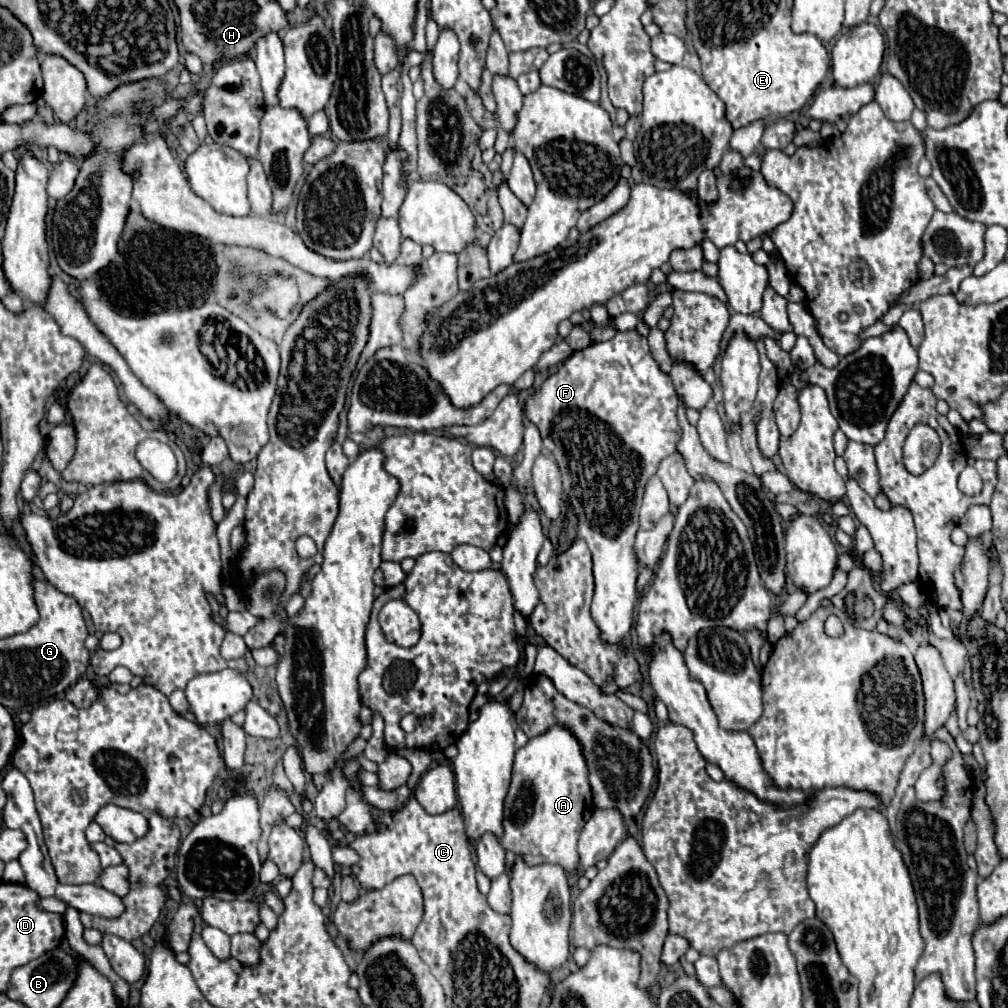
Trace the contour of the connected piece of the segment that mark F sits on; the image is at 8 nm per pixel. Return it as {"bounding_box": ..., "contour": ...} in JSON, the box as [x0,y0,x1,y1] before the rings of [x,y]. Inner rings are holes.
{"bounding_box":[526,330,682,644],"contour":[[[636,330],[616,332],[616,336],[612,340],[608,340],[608,342],[592,344],[592,346],[584,348],[584,350],[572,352],[572,356],[566,358],[564,364],[552,376],[548,376],[548,380],[544,380],[544,384],[538,390],[534,390],[534,394],[526,402],[526,416],[528,416],[528,420],[532,420],[538,426],[546,450],[554,456],[554,460],[560,466],[564,490],[566,490],[566,494],[570,498],[570,504],[572,504],[576,516],[578,516],[578,534],[580,534],[580,538],[584,538],[588,542],[588,548],[592,552],[592,558],[594,558],[592,618],[594,618],[596,626],[602,632],[600,634],[602,640],[608,642],[608,644],[622,644],[626,640],[630,628],[632,628],[632,622],[634,622],[632,616],[634,616],[634,604],[636,604],[636,576],[638,576],[638,566],[636,566],[638,562],[636,562],[636,556],[634,556],[634,538],[636,538],[636,532],[638,532],[638,512],[640,512],[640,506],[642,506],[642,496],[644,496],[644,488],[646,488],[648,478],[656,474],[660,460],[664,460],[672,452],[676,452],[676,444],[678,444],[678,440],[682,436],[682,430],[680,430],[678,420],[676,420],[676,408],[678,408],[678,396],[674,392],[674,384],[672,384],[670,376],[664,374],[658,368],[656,360],[650,354],[648,340],[644,336],[640,336]]]}

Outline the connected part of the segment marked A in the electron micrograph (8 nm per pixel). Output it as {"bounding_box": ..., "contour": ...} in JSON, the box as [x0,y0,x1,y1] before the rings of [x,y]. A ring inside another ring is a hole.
{"bounding_box":[500,724,594,872],"contour":[[[554,724],[544,734],[530,738],[524,748],[516,750],[512,784],[504,802],[504,834],[500,844],[522,856],[528,864],[560,864],[566,872],[574,872],[578,868],[578,836],[592,816],[594,802],[588,784],[588,766],[576,736],[572,736],[570,728],[564,724]]]}

